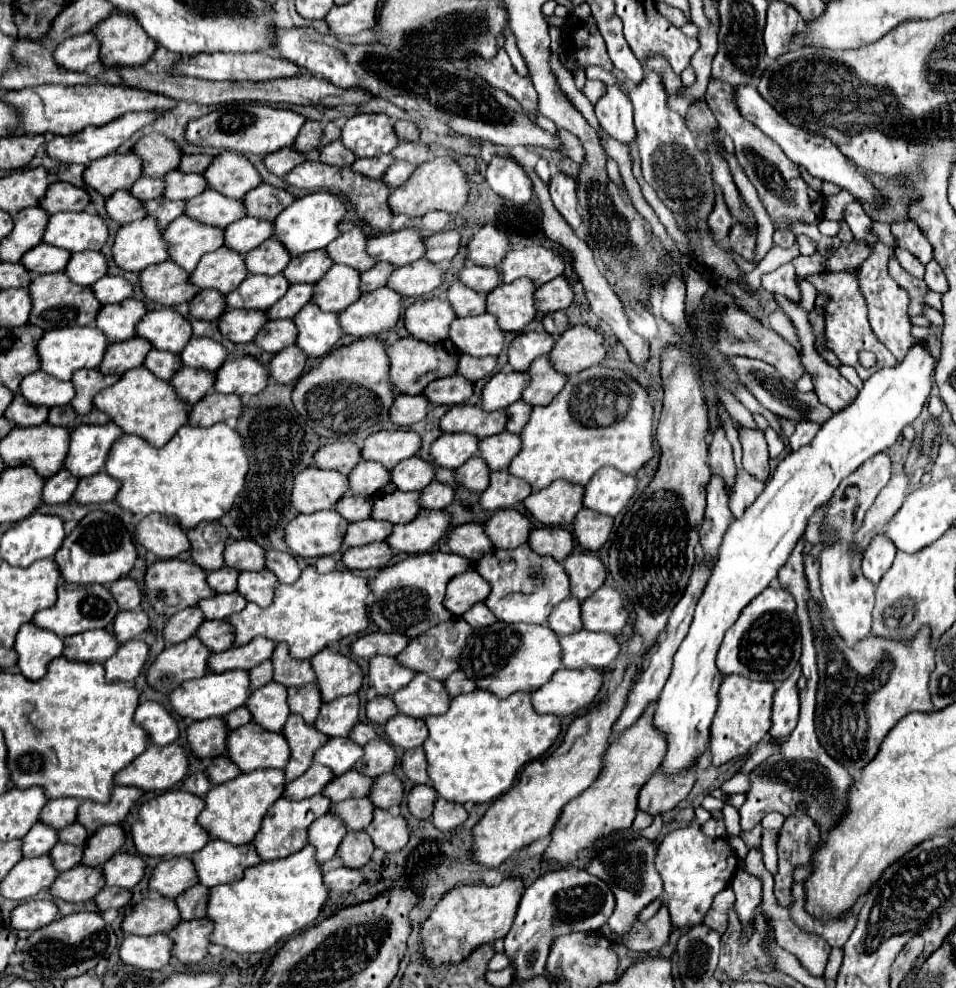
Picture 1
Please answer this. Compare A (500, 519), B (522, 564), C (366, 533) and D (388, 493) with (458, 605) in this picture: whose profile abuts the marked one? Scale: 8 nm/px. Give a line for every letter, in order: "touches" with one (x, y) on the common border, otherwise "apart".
A: apart
B: touches (485, 580)
C: apart
D: apart

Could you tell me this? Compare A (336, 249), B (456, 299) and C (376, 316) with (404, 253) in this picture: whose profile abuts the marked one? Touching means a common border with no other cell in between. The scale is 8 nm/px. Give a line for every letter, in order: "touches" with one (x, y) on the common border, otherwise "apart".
A: touches (367, 253)
B: apart
C: apart

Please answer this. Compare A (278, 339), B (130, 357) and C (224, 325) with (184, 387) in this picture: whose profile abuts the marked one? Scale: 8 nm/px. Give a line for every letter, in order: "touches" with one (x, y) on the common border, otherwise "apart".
A: apart
B: apart
C: apart

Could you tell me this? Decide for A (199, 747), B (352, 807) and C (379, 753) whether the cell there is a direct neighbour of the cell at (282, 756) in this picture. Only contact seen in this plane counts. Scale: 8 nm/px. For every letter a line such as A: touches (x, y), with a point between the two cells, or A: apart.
A: touches (226, 741)
B: apart
C: apart

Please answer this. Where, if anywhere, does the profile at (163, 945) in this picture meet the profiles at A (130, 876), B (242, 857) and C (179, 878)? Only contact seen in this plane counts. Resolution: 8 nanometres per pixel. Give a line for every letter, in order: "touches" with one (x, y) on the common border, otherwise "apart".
A: apart
B: apart
C: apart

